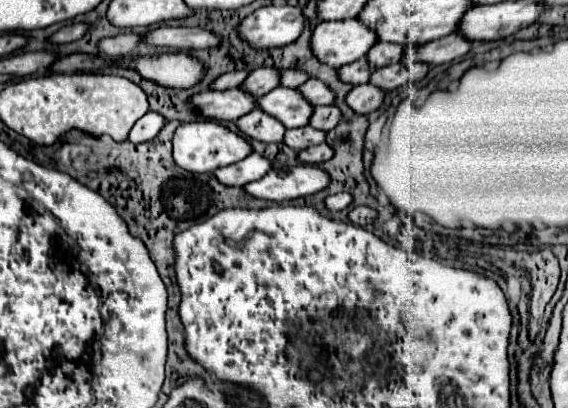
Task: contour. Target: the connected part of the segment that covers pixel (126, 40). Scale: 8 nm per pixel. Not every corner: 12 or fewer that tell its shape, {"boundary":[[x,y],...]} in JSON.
{"boundary":[[118,34],[98,42],[102,56],[126,56],[138,46],[138,34]]}

